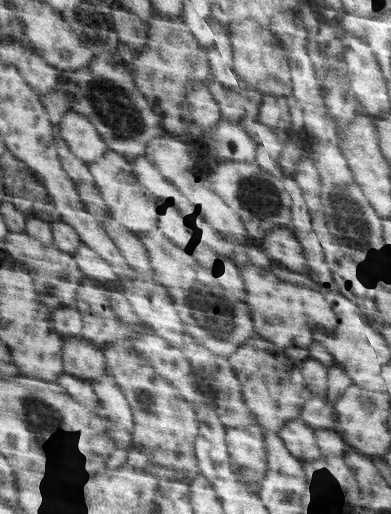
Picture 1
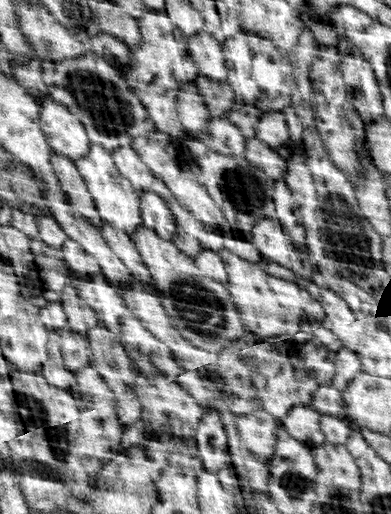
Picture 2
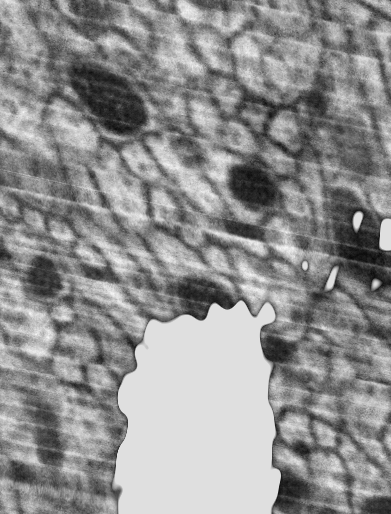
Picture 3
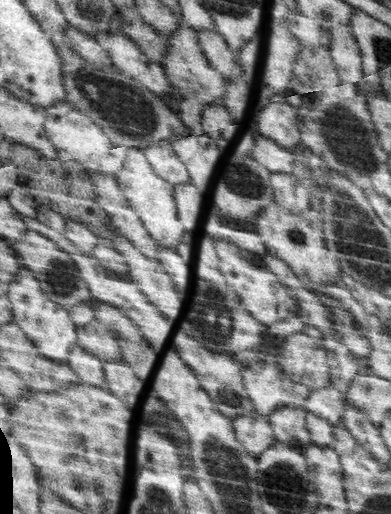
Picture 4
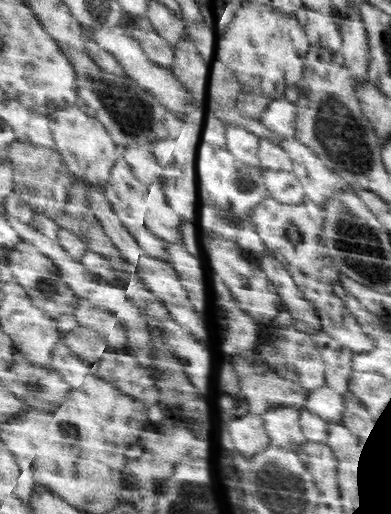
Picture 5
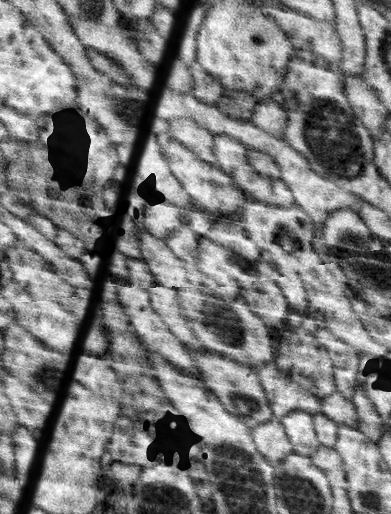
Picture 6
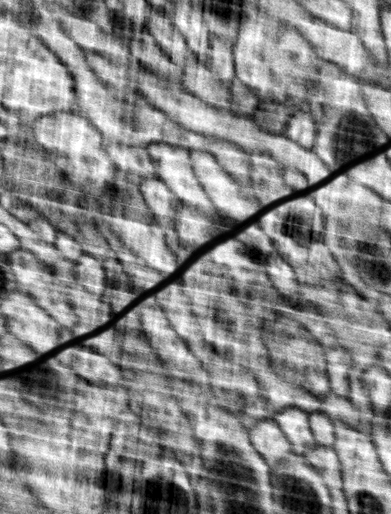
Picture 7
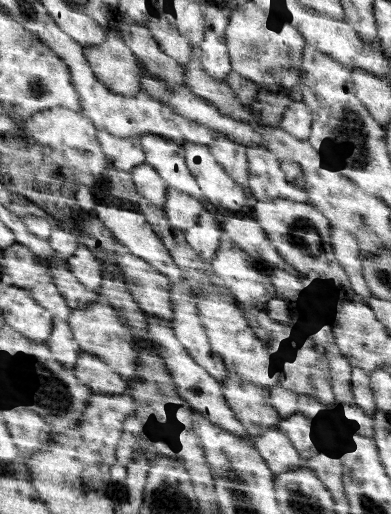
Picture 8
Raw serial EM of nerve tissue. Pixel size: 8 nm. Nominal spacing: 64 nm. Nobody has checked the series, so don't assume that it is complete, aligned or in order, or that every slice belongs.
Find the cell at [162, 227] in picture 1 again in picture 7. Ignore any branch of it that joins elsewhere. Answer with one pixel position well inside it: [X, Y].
[162, 202]

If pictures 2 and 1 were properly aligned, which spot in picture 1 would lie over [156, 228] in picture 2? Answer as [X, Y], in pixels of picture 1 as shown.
[170, 235]

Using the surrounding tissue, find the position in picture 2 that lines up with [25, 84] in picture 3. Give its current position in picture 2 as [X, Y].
[16, 88]

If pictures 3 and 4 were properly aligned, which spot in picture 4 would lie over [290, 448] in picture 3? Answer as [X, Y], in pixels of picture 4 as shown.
[283, 443]

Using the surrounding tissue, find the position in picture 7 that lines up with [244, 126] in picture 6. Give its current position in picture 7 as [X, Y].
[274, 138]

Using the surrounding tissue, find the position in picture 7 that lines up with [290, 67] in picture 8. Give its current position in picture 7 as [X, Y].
[296, 76]

